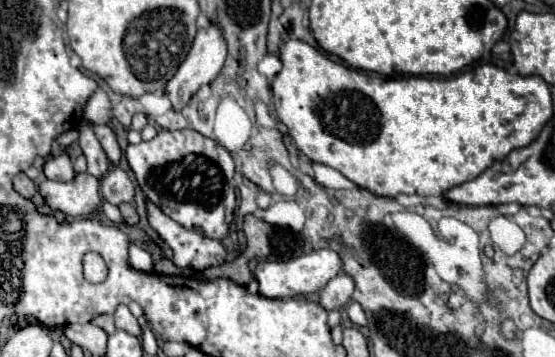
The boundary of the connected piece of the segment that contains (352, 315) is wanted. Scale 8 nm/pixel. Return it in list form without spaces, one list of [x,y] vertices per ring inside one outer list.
[[[351,302],[347,308],[350,321],[358,327],[368,326],[369,319],[363,308],[356,302]]]

